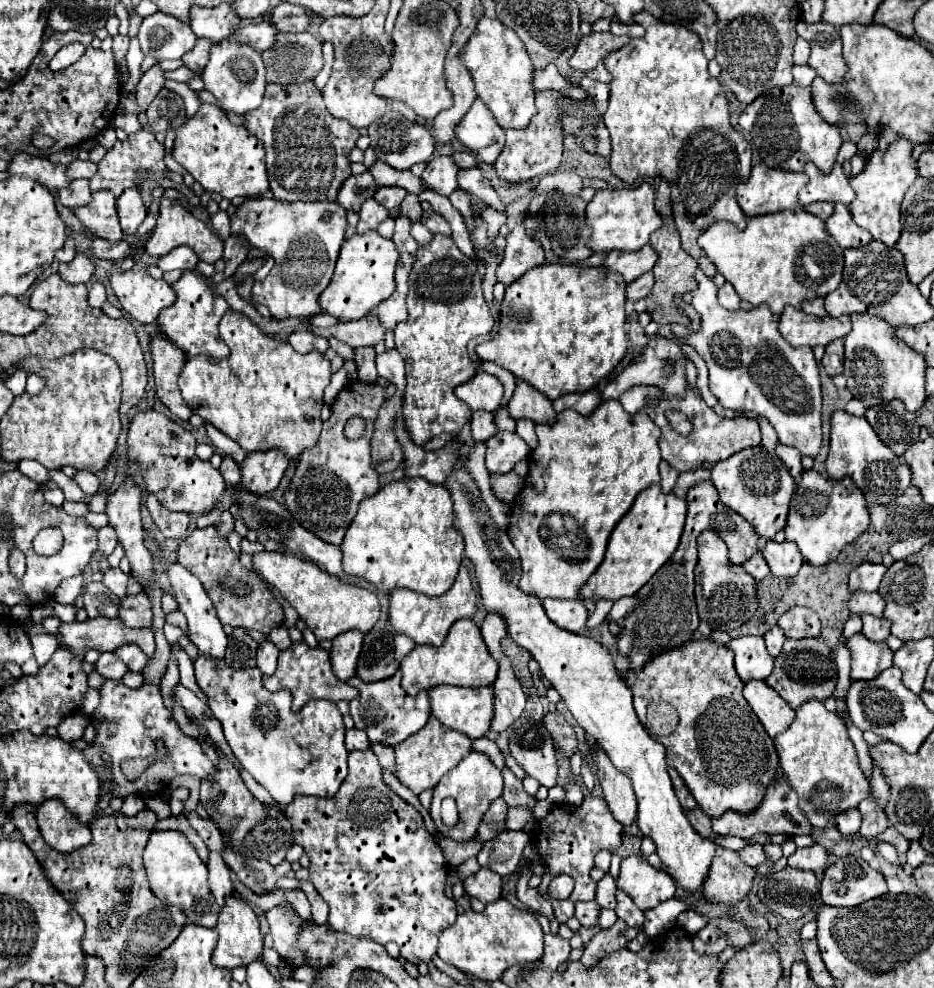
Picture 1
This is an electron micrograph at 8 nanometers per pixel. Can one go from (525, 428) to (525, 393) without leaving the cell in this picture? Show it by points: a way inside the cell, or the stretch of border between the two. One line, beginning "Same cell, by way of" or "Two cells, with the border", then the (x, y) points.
Two cells, with the border (517, 422), (522, 418), (531, 419), (535, 424)

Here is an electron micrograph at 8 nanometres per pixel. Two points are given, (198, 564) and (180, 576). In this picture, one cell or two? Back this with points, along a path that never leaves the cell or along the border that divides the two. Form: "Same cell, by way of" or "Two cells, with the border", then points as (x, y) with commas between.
Two cells, with the border (177, 562), (186, 567), (188, 571), (191, 571), (202, 582), (208, 597), (210, 597), (216, 608), (218, 619), (223, 625)

